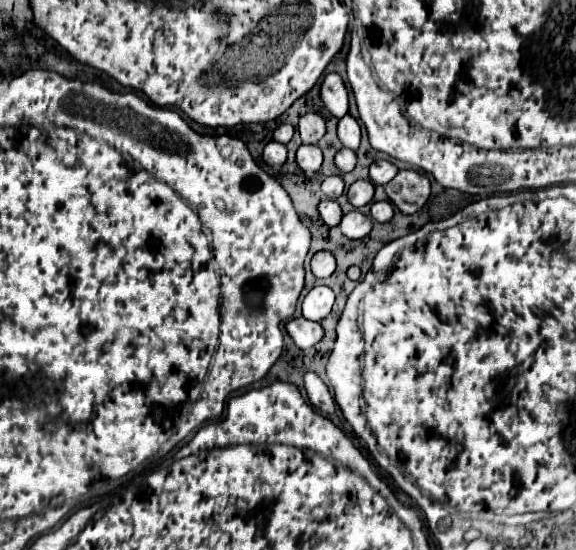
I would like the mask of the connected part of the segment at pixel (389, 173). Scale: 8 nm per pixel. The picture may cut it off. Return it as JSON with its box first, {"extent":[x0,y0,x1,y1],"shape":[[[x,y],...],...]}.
{"extent":[370,161,398,185],"shape":[[[374,161],[370,165],[370,181],[376,185],[386,185],[388,181],[394,179],[396,173],[398,173],[398,169],[390,161]]]}

